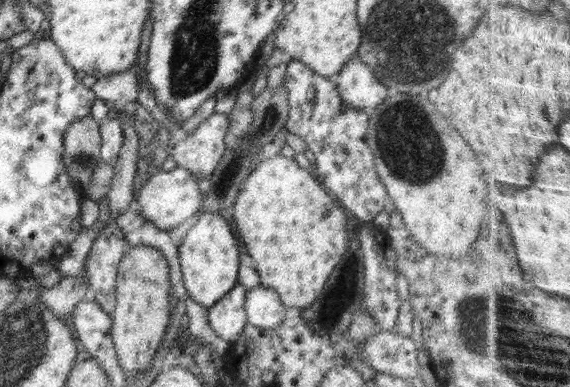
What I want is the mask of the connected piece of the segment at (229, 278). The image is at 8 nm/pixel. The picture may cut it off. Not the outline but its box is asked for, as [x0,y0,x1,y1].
[178,212,240,309]

